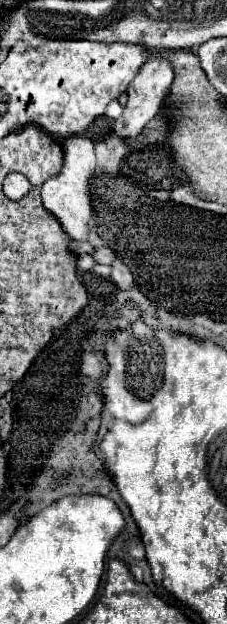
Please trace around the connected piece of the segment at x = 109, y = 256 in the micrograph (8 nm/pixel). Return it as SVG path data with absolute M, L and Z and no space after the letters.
M101 246L101 248L95 248L95 252L91 254L93 256L93 260L97 262L97 264L111 264L117 256L115 256L115 252L111 252L107 246Z

